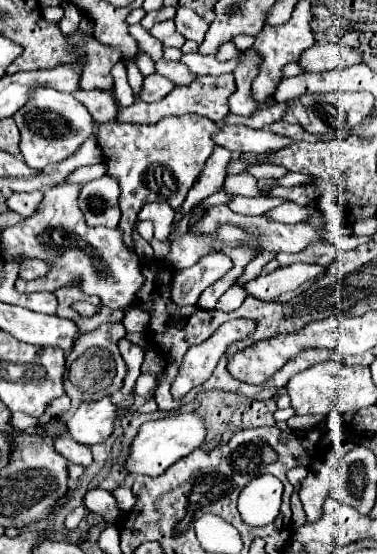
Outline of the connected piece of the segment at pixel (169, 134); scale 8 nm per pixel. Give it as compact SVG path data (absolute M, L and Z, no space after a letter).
M179 115L167 117L153 125L135 125L109 121L103 123L97 131L97 143L103 149L103 159L107 165L107 175L119 179L121 187L121 221L119 229L123 231L123 243L129 251L135 251L131 233L137 221L137 213L145 203L169 203L173 209L181 209L187 191L197 181L207 157L211 155L213 131L217 123L199 117L199 115Z

